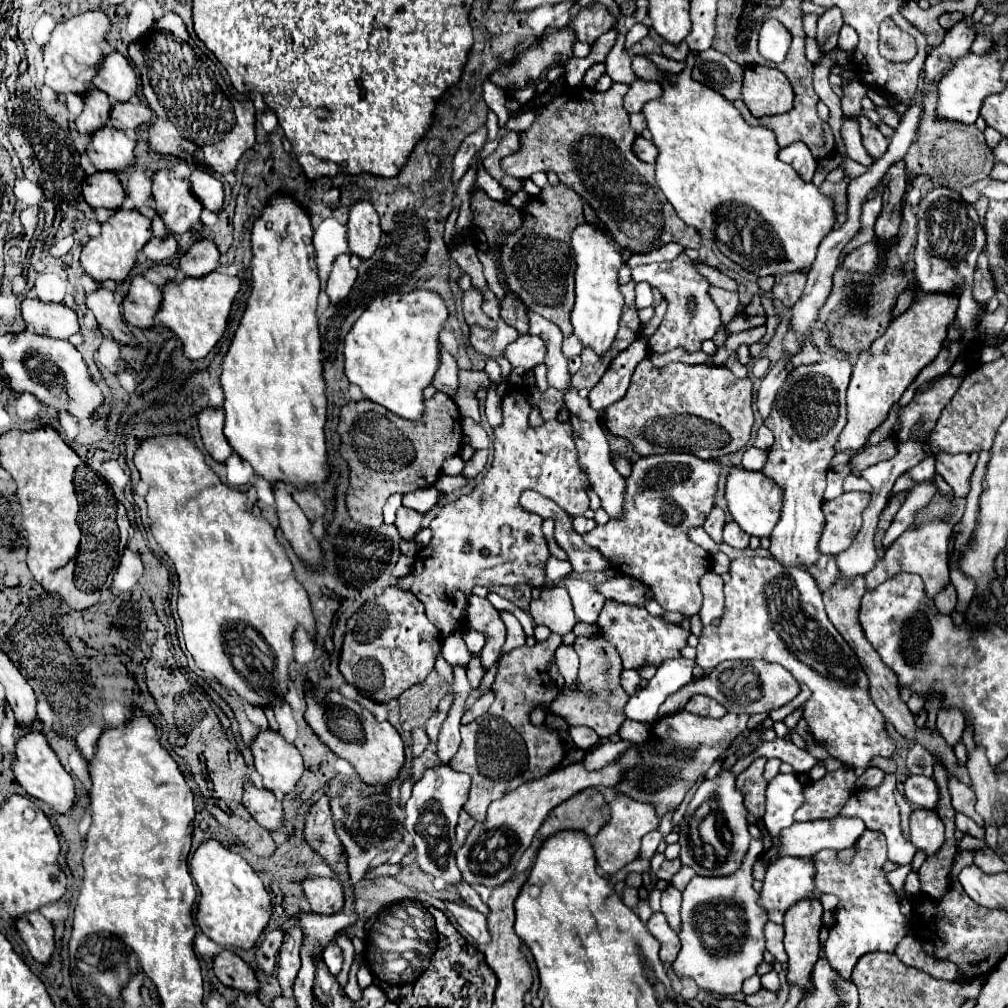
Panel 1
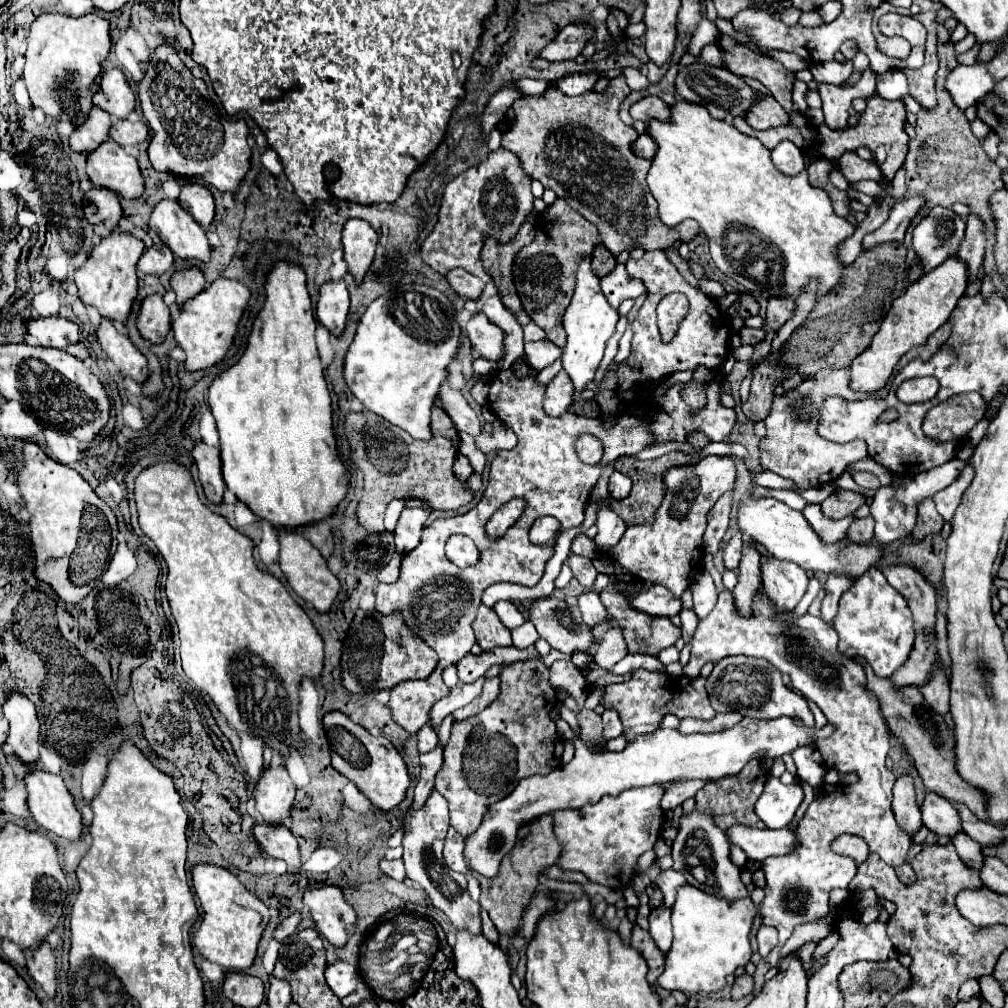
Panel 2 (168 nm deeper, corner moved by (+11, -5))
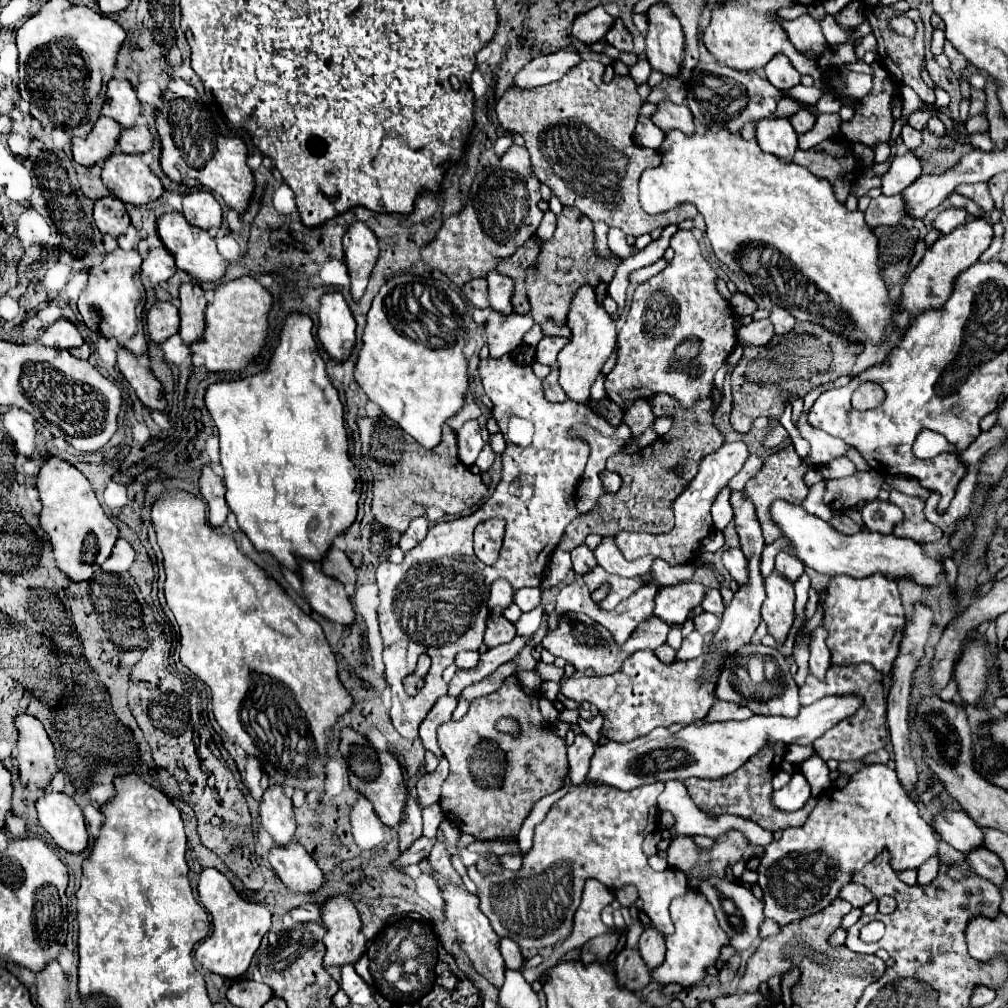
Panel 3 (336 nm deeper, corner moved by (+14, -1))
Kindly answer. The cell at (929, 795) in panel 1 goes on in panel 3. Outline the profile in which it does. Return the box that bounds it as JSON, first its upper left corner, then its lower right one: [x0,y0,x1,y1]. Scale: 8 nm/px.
[932,810,982,852]

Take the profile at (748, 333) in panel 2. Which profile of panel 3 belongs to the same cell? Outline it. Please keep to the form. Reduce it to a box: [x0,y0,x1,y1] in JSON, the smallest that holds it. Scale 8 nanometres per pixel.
[738,320,774,346]

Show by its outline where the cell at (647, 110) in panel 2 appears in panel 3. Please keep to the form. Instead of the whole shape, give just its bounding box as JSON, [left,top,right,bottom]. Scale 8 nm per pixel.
[650,100,696,134]

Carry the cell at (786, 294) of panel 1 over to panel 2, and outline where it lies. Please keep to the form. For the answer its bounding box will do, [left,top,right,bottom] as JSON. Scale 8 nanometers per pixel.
[765,298,795,332]

